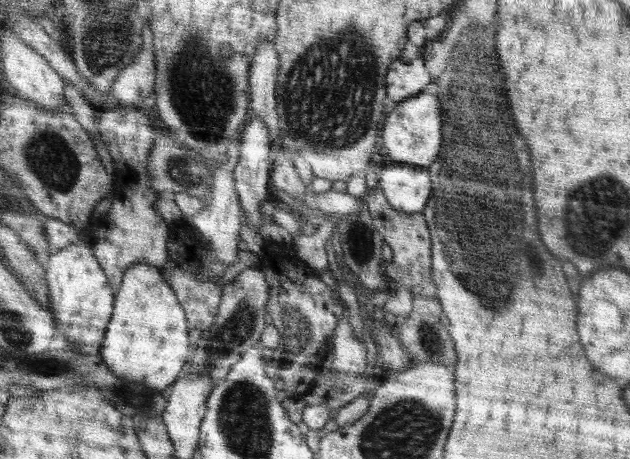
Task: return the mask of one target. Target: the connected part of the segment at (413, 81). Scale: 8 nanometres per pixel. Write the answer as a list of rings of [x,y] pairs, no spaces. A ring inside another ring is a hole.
[[[420,57],[394,61],[386,77],[388,99],[396,103],[403,102],[424,91],[426,85],[432,83],[432,77],[424,66],[425,61]]]

